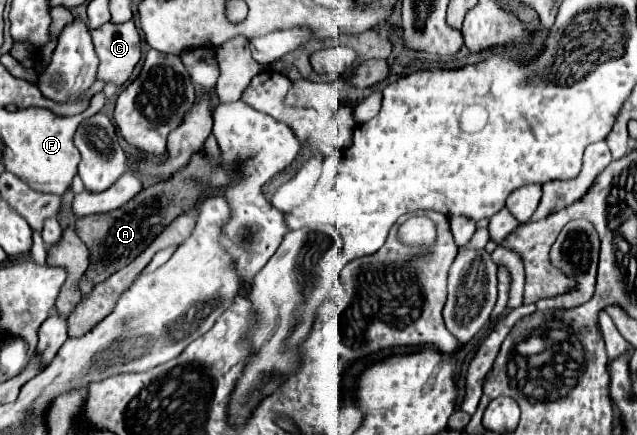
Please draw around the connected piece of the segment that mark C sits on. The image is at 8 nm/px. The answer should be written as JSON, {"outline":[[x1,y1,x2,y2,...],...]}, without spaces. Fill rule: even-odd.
{"outline":[[133,21,123,25,107,23,93,31,93,45,99,55,99,79,123,85,141,59,141,37]]}

